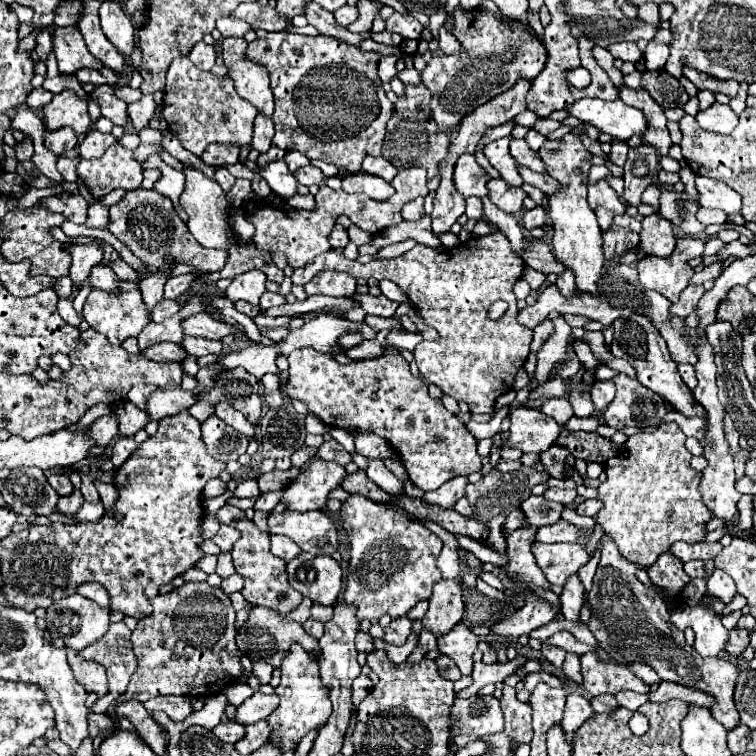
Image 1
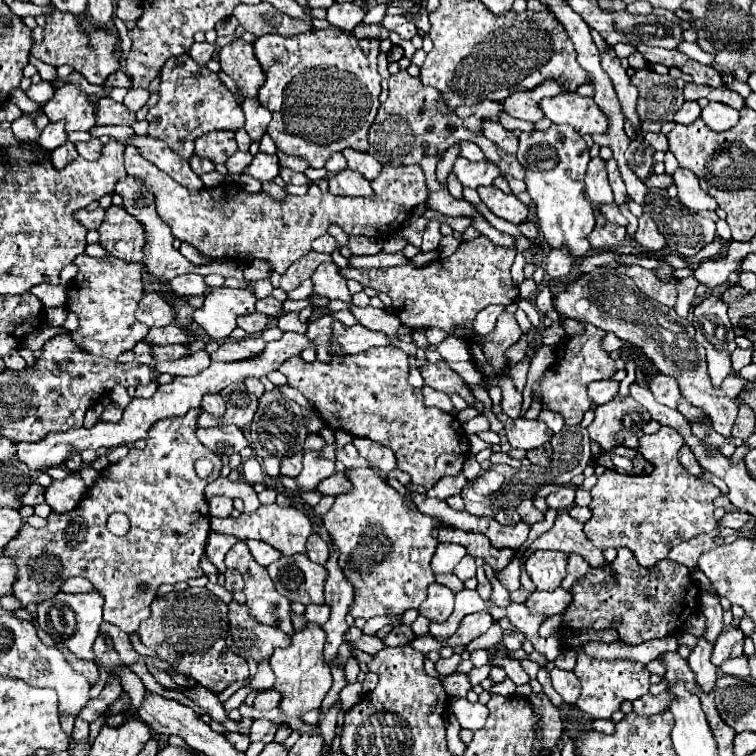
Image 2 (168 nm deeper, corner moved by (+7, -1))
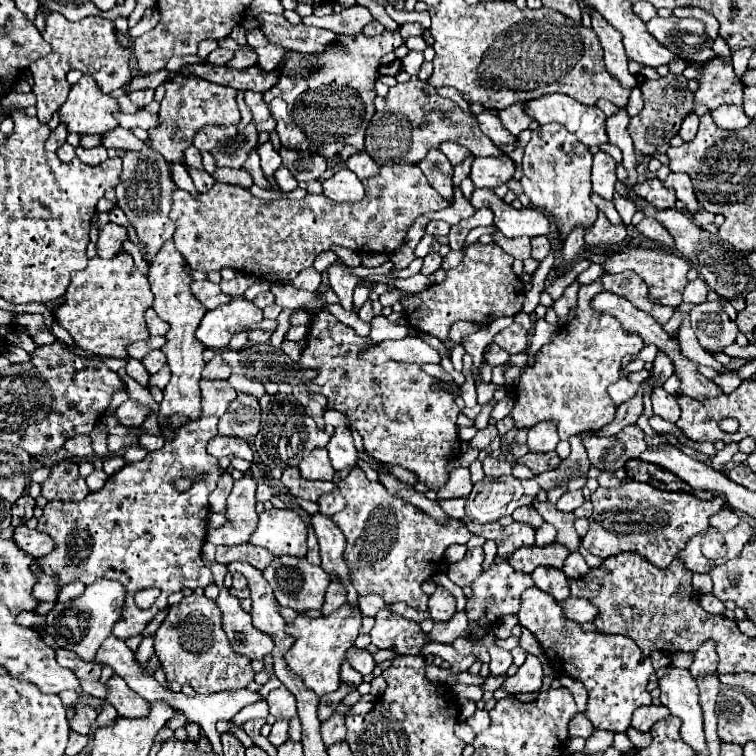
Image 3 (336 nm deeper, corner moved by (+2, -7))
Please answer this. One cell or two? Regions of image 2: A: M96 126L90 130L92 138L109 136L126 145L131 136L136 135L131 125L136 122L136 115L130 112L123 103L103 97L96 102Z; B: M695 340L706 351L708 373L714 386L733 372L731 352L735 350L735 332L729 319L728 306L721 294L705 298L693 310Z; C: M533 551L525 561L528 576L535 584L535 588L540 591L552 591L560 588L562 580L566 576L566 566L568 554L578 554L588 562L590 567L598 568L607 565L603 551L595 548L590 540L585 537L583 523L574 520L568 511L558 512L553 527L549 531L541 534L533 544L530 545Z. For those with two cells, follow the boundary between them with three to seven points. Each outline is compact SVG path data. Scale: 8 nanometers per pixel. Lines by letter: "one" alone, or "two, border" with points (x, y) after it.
A: two, border (96, 125), (123, 124), (130, 126)
B: one
C: two, border (535, 551), (537, 549), (551, 549), (564, 551), (567, 554)

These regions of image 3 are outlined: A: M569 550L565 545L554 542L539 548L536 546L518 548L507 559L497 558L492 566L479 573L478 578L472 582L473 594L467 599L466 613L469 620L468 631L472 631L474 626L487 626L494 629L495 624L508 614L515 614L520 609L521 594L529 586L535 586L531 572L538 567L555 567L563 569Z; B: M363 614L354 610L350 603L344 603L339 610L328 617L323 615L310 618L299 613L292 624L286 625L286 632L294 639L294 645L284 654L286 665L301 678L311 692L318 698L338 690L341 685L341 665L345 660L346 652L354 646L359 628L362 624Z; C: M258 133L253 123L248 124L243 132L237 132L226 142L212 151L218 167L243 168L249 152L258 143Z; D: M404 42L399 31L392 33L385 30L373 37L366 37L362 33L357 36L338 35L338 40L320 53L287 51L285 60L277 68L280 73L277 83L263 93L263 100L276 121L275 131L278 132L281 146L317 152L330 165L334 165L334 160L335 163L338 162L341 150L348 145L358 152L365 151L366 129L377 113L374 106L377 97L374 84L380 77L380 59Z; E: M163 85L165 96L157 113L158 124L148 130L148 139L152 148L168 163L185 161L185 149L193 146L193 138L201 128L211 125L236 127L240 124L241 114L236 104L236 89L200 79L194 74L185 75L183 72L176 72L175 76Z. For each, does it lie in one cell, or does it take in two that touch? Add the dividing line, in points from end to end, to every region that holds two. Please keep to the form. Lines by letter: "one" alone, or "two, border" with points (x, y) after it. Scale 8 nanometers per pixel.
A: two, border (507, 558), (507, 561), (518, 571), (530, 574)
B: one
C: one
D: one
E: one

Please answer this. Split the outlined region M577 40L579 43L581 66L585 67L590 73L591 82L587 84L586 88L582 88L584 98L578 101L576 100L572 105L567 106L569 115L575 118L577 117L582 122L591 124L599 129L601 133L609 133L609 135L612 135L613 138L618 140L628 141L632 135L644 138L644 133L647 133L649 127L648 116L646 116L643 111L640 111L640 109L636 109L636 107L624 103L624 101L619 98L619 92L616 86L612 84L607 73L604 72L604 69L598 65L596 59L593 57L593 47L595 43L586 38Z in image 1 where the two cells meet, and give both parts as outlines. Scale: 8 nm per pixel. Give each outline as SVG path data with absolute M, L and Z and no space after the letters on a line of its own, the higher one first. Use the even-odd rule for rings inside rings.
M586 38L577 39L579 43L579 57L581 57L581 66L585 67L591 75L591 82L587 84L584 91L584 98L598 98L603 100L619 99L619 92L616 86L612 84L604 69L598 65L593 57L592 41Z
M581 98L567 106L567 110L569 115L591 124L601 133L609 133L618 140L628 141L632 135L644 138L649 127L648 116L620 98Z

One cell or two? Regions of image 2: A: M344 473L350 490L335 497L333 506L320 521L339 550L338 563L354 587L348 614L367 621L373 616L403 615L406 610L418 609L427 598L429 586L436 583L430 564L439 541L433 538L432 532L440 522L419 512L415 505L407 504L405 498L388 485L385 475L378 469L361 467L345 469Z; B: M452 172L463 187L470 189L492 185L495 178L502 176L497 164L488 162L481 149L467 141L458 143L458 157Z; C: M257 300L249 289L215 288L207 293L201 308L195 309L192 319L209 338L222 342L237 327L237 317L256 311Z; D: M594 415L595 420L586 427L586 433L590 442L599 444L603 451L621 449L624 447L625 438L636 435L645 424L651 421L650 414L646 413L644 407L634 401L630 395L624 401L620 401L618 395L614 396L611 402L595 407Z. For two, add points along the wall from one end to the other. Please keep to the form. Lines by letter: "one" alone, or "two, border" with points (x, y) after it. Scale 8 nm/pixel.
A: one
B: two, border (458, 157), (462, 156), (471, 161), (485, 159)
C: one
D: one

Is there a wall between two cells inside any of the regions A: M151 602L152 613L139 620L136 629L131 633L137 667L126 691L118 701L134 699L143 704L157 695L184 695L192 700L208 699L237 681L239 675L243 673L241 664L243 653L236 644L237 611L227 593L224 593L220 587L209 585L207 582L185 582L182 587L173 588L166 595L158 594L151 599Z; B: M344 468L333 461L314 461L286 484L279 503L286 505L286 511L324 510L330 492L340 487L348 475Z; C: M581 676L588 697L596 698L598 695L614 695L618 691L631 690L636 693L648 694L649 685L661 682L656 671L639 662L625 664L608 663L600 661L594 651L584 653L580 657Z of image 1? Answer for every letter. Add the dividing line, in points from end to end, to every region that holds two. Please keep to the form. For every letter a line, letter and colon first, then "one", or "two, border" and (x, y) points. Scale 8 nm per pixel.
A: one
B: one
C: two, border (624, 666), (636, 675), (648, 686)

